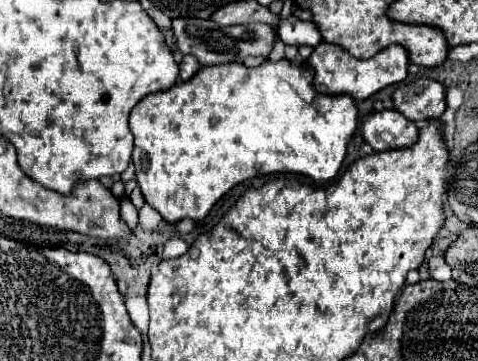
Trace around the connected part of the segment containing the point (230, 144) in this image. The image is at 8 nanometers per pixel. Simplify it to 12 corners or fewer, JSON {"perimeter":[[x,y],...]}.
{"perimeter":[[304,65],[202,67],[130,113],[142,195],[204,219],[336,177],[358,109]]}

